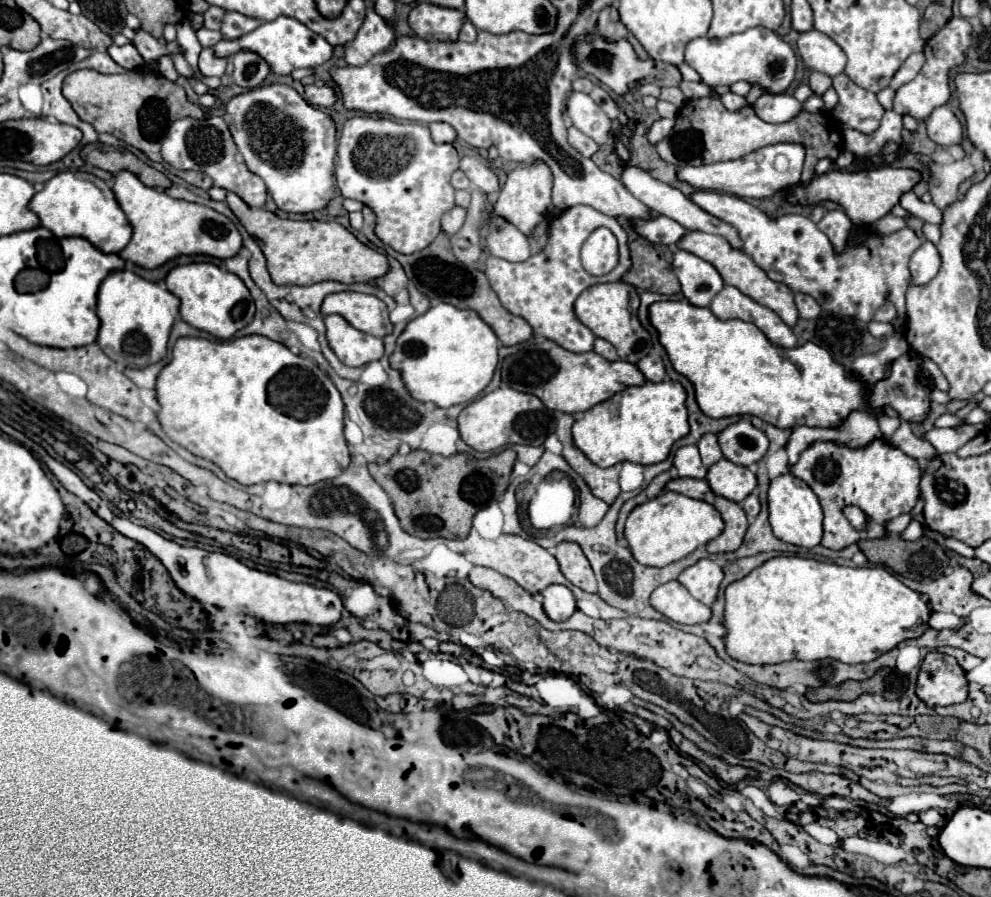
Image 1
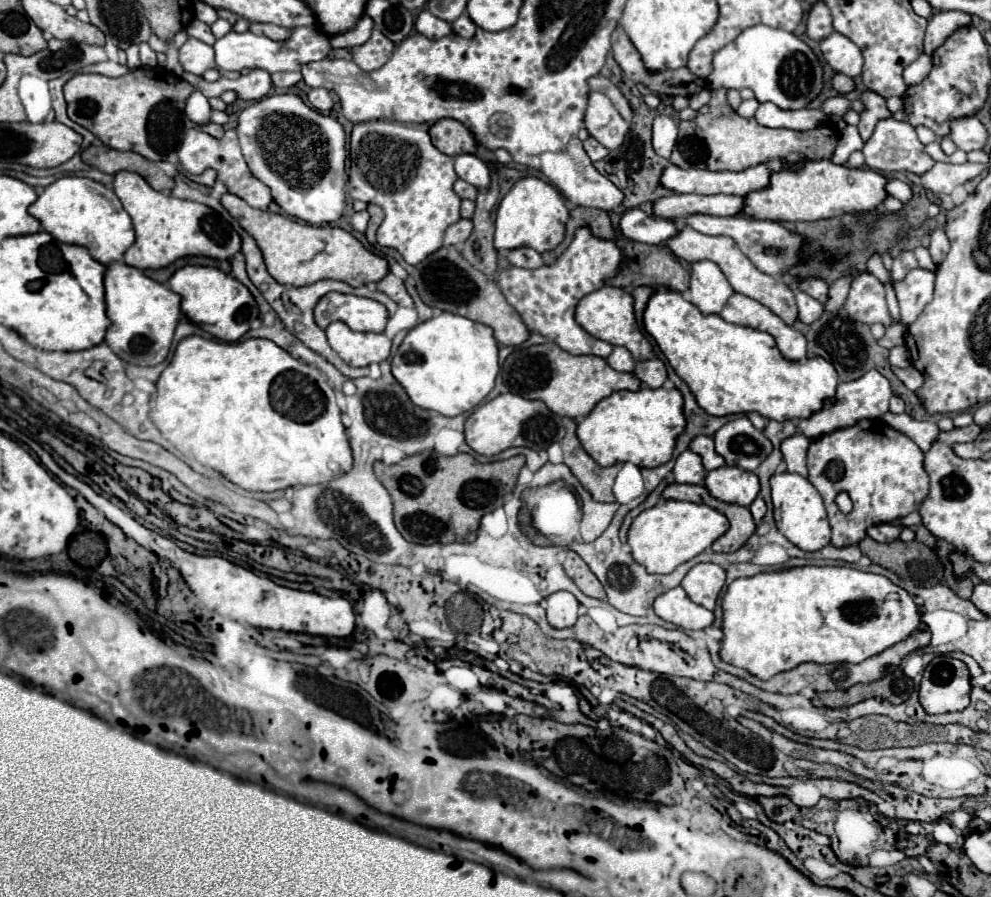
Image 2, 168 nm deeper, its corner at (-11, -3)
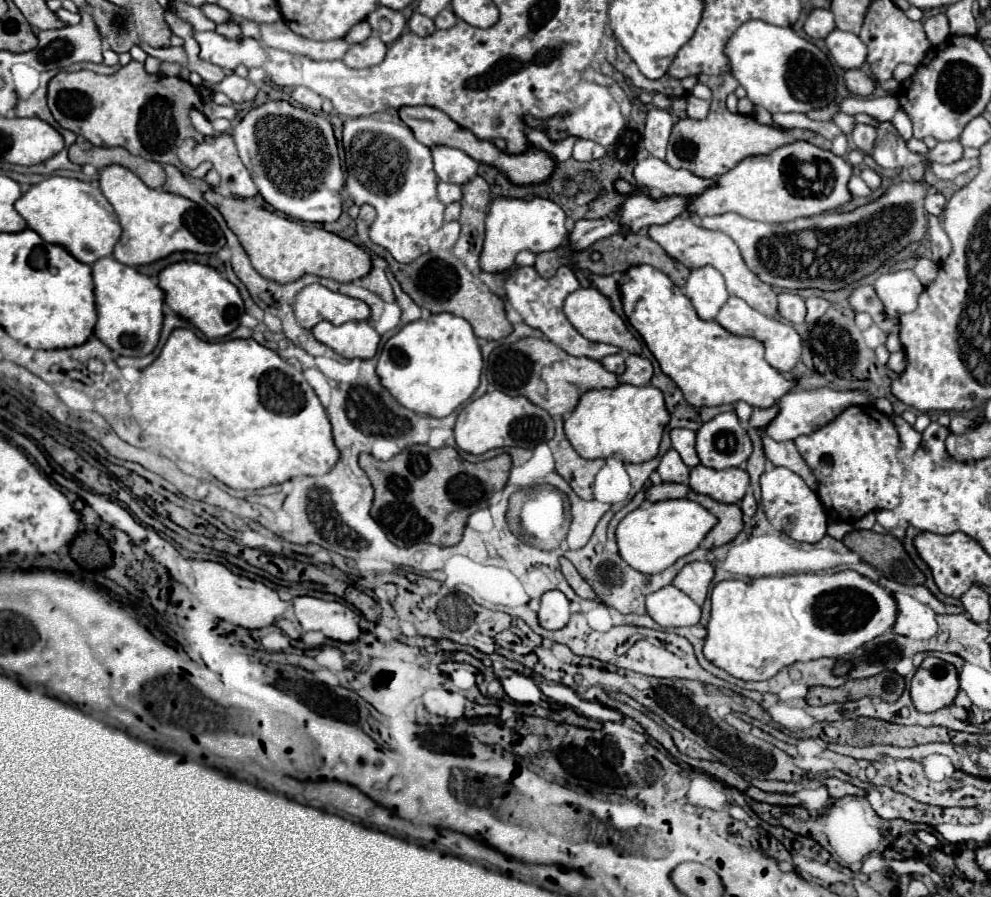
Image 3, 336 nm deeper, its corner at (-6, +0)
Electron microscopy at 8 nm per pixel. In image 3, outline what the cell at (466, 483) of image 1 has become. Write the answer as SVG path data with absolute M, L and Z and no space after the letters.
M412 445L412 447L404 449L400 455L392 457L390 461L378 461L368 453L360 453L358 463L366 471L366 475L372 481L372 487L374 487L374 501L372 501L370 515L386 531L386 537L398 547L410 547L420 541L434 543L440 547L456 545L462 539L462 527L464 527L468 515L472 511L488 505L490 493L500 491L506 485L510 467L512 467L510 455L506 455L506 453L494 457L490 461L468 463L468 461L462 461L452 447L428 449L428 445Z

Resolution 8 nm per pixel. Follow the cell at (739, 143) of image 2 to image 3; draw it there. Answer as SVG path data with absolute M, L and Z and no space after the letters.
M724 73L724 75L698 75L698 83L704 83L712 89L714 97L710 103L710 115L704 121L694 121L694 119L682 119L674 125L670 141L668 141L668 157L666 163L674 169L686 169L702 179L714 179L724 173L728 173L736 163L740 163L744 157L752 155L768 155L774 149L794 143L794 141L810 141L822 149L830 149L830 141L824 139L818 133L804 131L804 129L792 129L792 131L780 131L768 125L756 123L748 115L734 115L726 109L724 99L728 93L732 93L738 87L738 81L734 75Z

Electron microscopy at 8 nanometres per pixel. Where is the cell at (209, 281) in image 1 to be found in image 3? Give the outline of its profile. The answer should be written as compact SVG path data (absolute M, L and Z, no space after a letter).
M180 261L162 269L158 275L158 287L166 295L166 305L198 327L208 339L226 337L240 325L240 317L244 315L244 303L238 289L216 269L194 261Z

